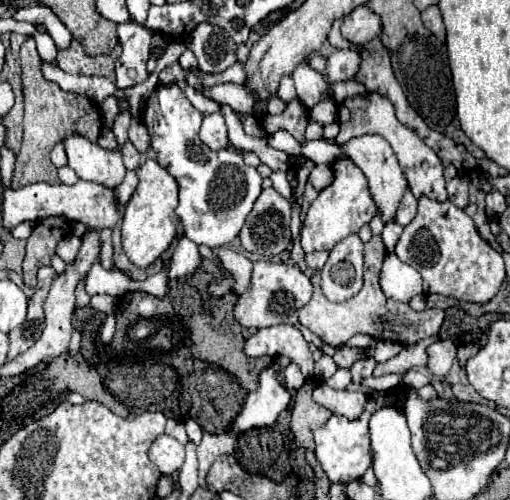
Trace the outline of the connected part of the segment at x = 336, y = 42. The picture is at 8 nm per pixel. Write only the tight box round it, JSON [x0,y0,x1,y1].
[329,20,359,50]

